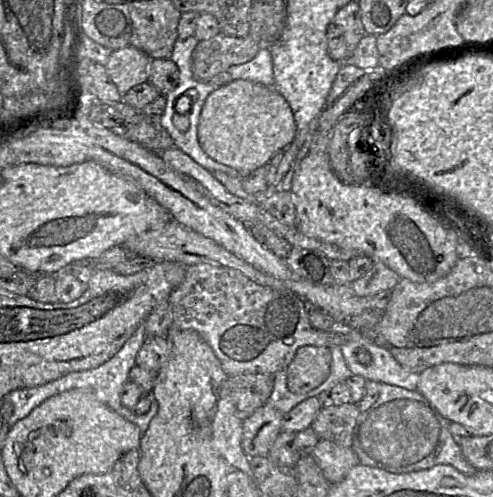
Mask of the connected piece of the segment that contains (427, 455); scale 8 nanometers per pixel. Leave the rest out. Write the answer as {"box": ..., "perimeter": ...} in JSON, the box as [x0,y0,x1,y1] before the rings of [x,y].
{"box":[352,384,477,475],"perimeter":[[[380,384],[376,402],[359,414],[352,434],[352,449],[358,463],[393,474],[430,469],[439,464],[451,465],[465,475],[477,470],[466,460],[452,438],[449,421],[417,390]]]}

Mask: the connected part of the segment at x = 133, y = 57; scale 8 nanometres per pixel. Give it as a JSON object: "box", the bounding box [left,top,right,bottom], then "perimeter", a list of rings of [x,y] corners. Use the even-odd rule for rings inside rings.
{"box":[105,45,152,95],"perimeter":[[[129,45],[113,50],[105,67],[118,91],[124,95],[132,87],[148,81],[152,60],[143,51]]]}

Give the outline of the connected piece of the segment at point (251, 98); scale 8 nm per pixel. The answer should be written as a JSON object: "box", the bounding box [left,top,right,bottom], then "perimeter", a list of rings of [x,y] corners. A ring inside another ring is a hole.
{"box":[197,80,296,177],"perimeter":[[[233,80],[210,93],[201,109],[197,138],[213,160],[245,177],[263,167],[294,140],[296,124],[286,99],[274,88],[249,80]]]}

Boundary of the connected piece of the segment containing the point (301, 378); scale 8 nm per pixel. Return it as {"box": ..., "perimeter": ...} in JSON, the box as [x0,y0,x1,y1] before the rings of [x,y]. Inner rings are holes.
{"box":[286,346,332,394],"perimeter":[[[302,346],[286,368],[289,391],[302,394],[320,386],[329,376],[332,355],[325,346]]]}

